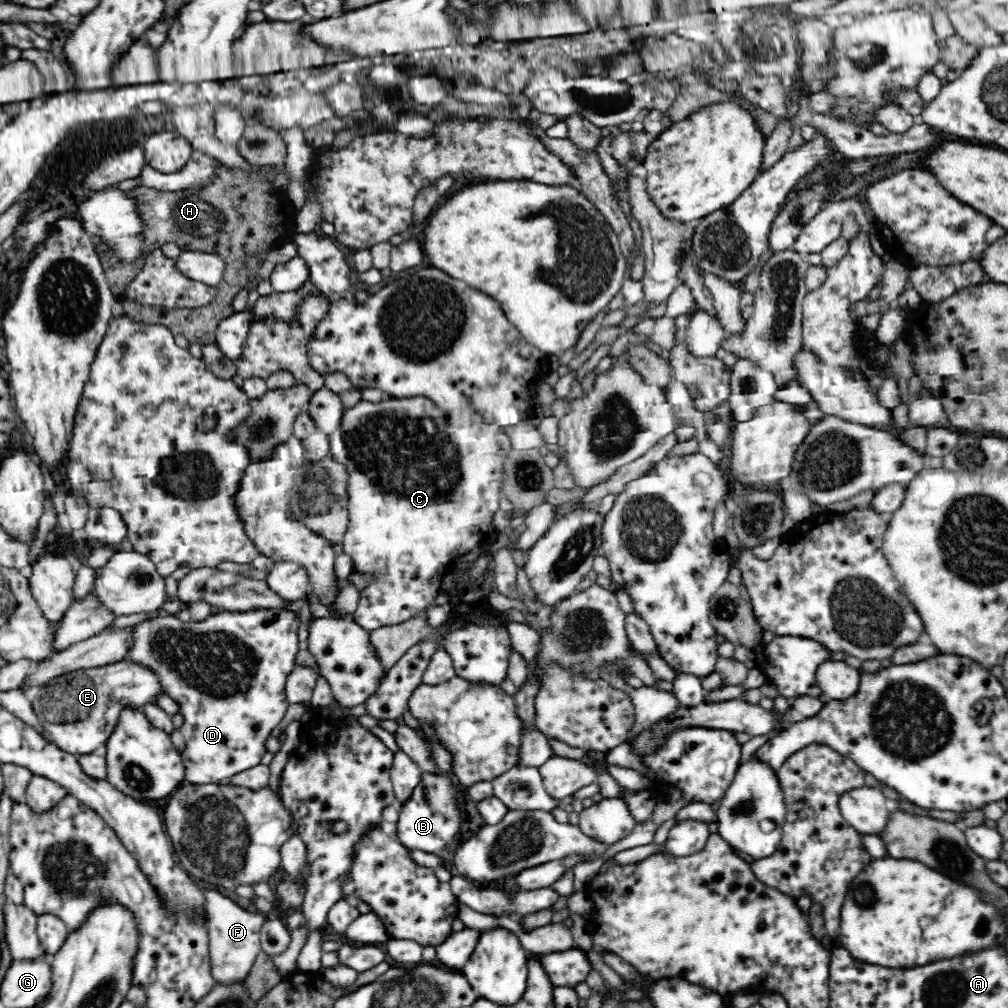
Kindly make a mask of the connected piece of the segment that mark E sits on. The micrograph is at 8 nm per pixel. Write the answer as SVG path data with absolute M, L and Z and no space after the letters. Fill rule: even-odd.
M124 659L104 666L73 670L52 678L37 689L37 696L31 704L37 718L48 732L51 743L72 756L80 756L91 754L94 750L106 746L107 740L111 738L119 724L118 719L122 710L139 708L143 704L153 702L153 698L160 693L165 692L160 688L157 676L153 672Z

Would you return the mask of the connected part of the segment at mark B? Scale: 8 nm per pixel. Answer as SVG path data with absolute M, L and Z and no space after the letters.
M422 773L418 786L401 804L396 821L396 836L398 840L413 853L423 851L439 854L444 846L449 845L458 832L462 818L462 807L459 797L461 790L453 778L446 779L436 773Z

